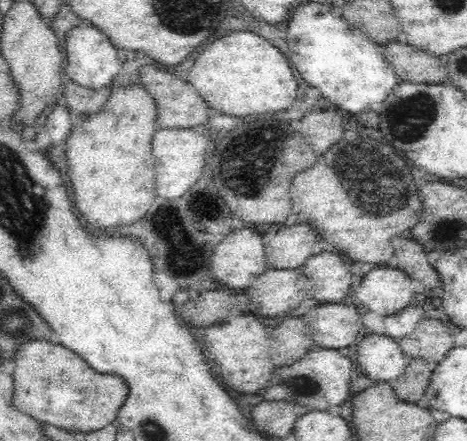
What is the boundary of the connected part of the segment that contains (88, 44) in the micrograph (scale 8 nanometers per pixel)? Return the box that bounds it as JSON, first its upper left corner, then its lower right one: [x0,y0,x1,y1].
[64,26,122,89]

